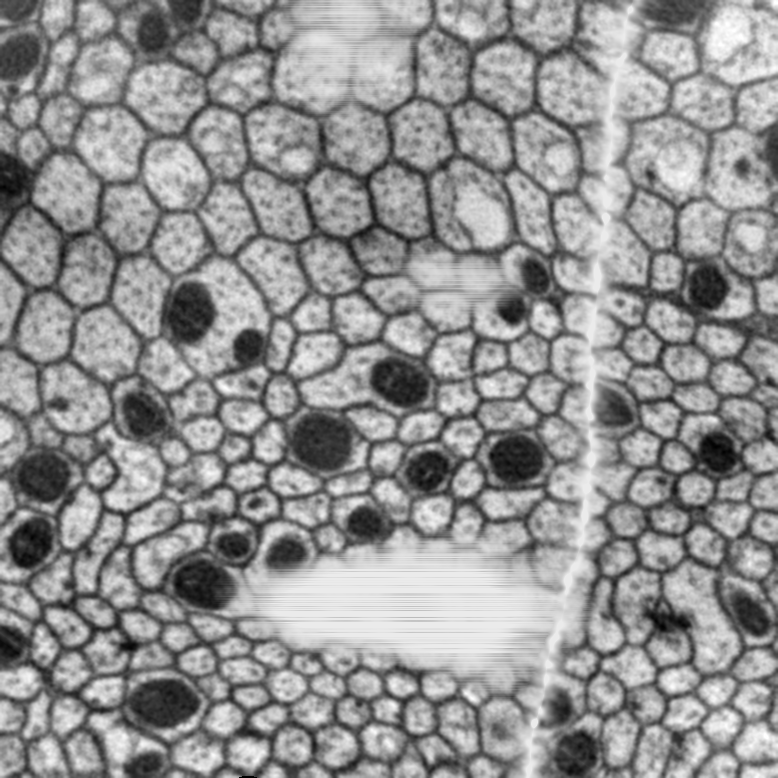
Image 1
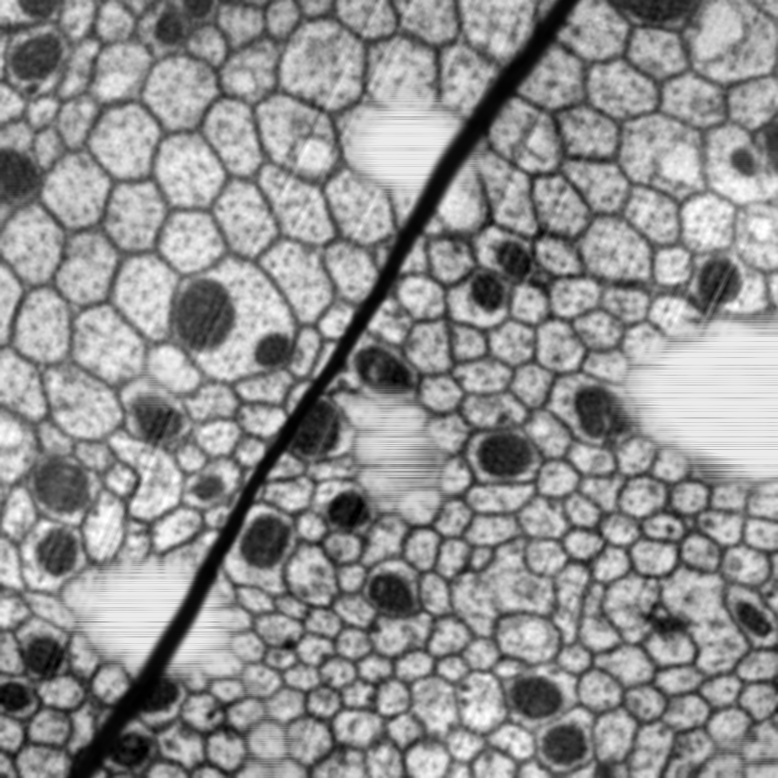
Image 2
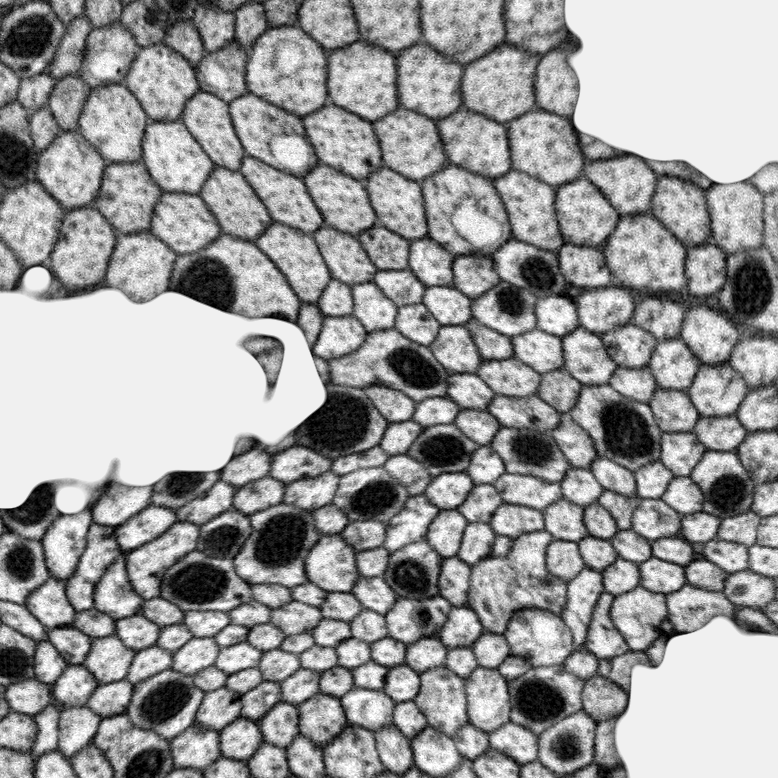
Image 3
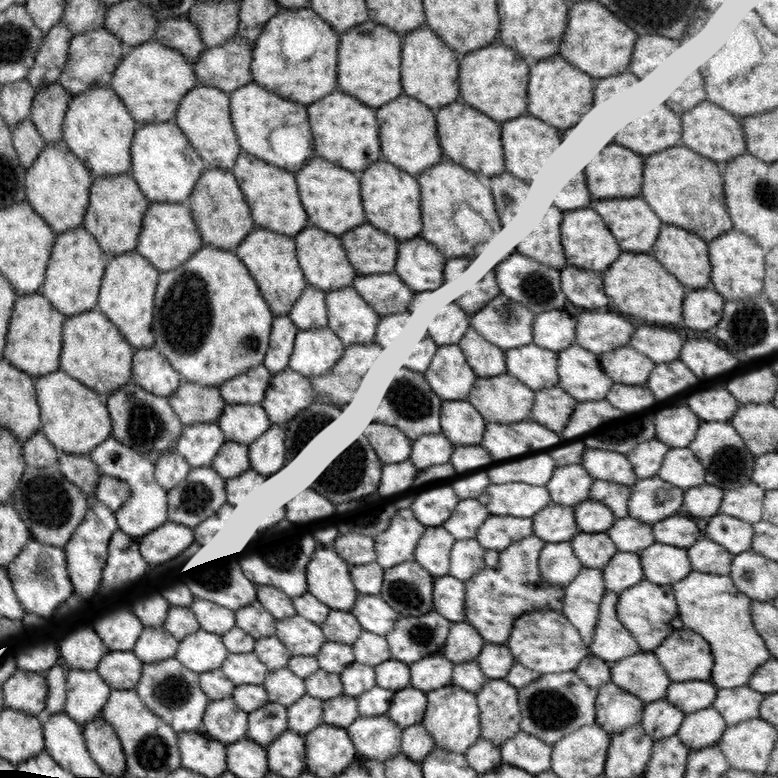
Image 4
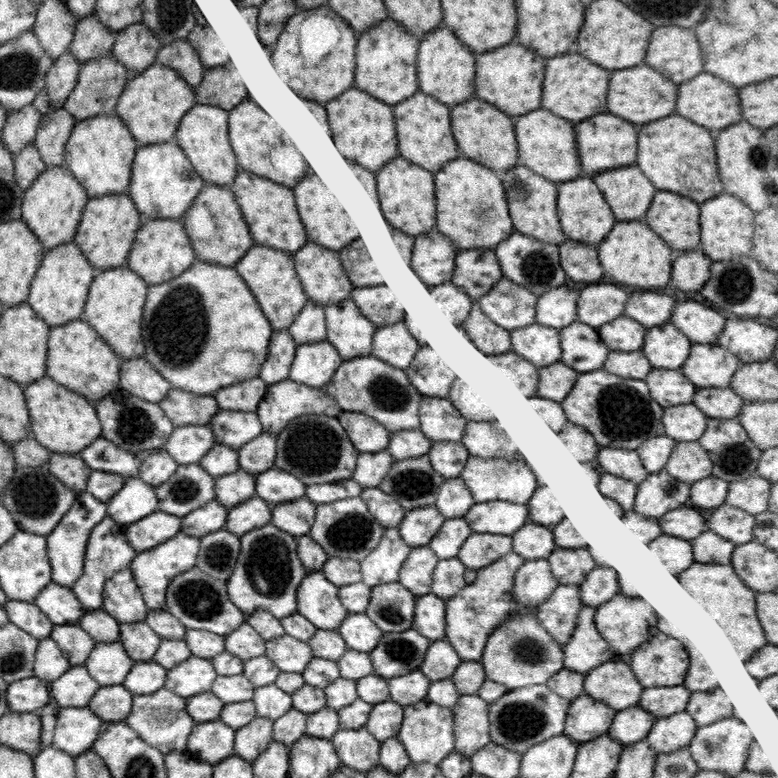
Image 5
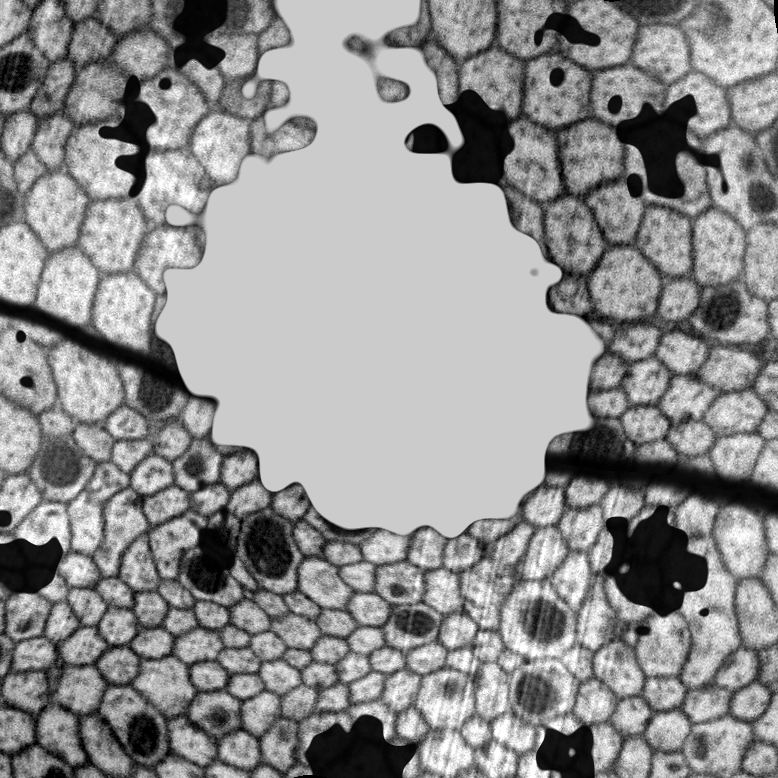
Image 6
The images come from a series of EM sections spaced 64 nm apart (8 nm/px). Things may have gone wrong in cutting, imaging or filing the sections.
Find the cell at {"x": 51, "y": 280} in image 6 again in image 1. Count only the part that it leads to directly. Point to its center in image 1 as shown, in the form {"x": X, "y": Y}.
{"x": 88, "y": 265}

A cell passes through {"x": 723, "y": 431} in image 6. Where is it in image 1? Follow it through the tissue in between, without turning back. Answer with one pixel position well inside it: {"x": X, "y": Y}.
{"x": 730, "y": 379}

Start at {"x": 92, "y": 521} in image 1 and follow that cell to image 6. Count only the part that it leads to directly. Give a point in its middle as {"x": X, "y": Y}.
{"x": 85, "y": 511}

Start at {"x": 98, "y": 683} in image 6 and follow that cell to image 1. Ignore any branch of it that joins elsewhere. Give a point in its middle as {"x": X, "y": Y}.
{"x": 67, "y": 714}

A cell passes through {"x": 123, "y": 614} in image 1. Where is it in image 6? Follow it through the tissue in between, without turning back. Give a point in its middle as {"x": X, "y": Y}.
{"x": 149, "y": 609}

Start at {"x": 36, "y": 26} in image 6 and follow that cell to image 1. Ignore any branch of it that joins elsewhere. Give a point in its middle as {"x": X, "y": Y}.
{"x": 56, "y": 18}

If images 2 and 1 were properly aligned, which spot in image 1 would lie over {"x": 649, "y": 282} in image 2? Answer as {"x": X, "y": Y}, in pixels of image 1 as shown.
{"x": 646, "y": 288}

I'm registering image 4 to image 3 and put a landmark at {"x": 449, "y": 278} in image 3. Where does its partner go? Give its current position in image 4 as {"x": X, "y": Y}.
{"x": 440, "y": 280}

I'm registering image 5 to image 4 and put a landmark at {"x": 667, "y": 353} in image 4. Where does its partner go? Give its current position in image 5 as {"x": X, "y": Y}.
{"x": 658, "y": 314}

